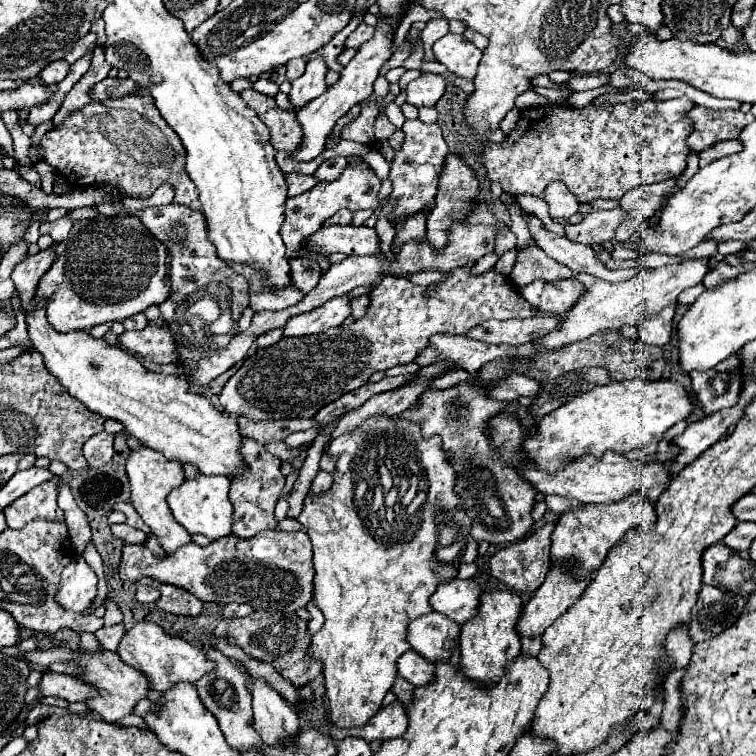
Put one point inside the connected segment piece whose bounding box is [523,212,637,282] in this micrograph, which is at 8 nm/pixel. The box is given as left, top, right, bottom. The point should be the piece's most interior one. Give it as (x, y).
(579, 258)

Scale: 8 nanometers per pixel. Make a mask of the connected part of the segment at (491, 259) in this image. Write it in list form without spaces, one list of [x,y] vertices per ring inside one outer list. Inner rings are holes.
[[[491,252],[491,254],[483,256],[479,262],[475,262],[475,266],[473,266],[473,274],[483,274],[483,272],[491,270],[491,268],[495,266],[495,262],[497,262],[497,260],[499,260],[499,256],[497,256],[495,252]]]

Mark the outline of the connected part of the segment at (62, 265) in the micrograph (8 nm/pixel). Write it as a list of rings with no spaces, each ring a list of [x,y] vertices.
[[[99,216],[99,220],[91,220],[77,228],[65,246],[61,246],[53,266],[43,274],[35,292],[37,302],[51,300],[51,304],[47,304],[47,320],[57,332],[91,330],[97,324],[123,322],[129,316],[145,312],[149,306],[159,306],[167,296],[171,296],[169,250],[141,224],[141,220],[137,220],[137,216]]]

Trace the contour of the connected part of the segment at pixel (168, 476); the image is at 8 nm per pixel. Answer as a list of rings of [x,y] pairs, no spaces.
[[[137,446],[127,456],[125,472],[127,472],[129,484],[131,484],[131,504],[139,512],[143,522],[153,530],[153,536],[159,538],[165,552],[167,554],[175,552],[179,546],[185,546],[187,542],[191,542],[191,536],[185,532],[185,528],[181,528],[181,524],[177,524],[177,520],[173,520],[173,514],[169,512],[169,506],[165,502],[165,496],[173,488],[181,486],[185,480],[181,464],[177,460],[167,460],[161,452],[157,452],[153,448]]]

